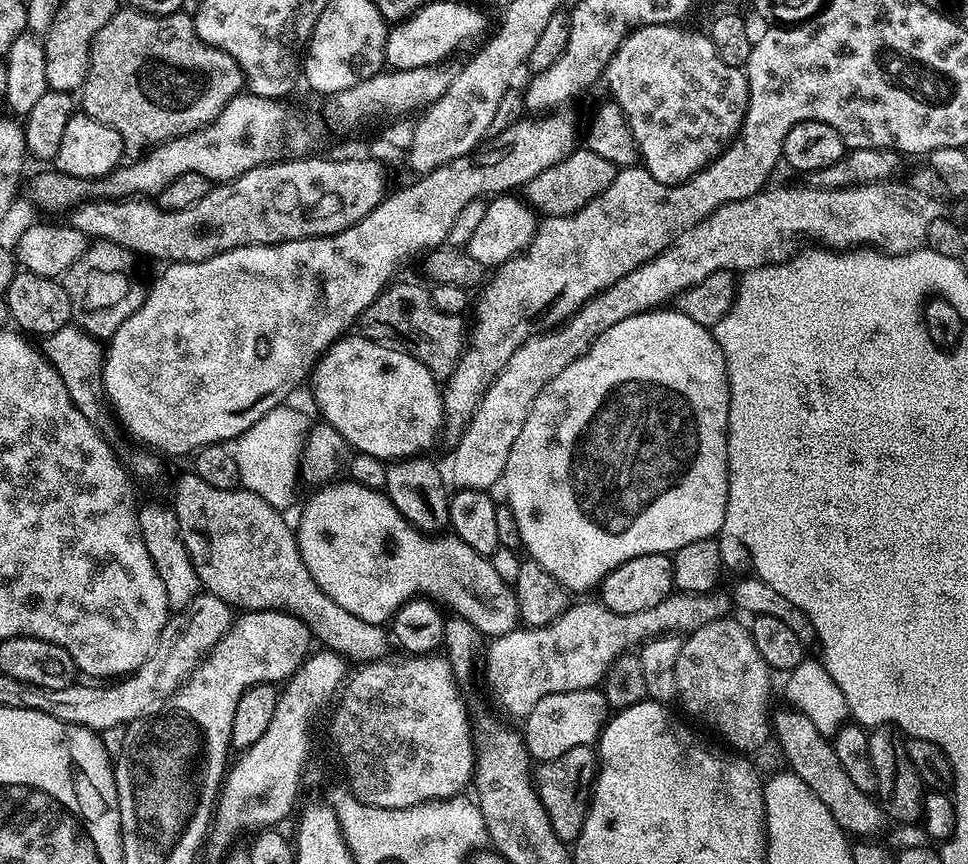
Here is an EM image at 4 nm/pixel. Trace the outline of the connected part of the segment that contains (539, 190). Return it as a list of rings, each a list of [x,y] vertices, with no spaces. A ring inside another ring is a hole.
[[[587,146],[577,147],[562,162],[542,170],[538,178],[530,178],[530,182],[522,189],[525,201],[541,217],[573,216],[582,206],[586,206],[594,198],[598,198],[614,182],[618,169],[615,164],[606,162],[599,154],[594,154]]]

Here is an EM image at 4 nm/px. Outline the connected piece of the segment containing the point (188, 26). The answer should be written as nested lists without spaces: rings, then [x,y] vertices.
[[[131,6],[121,7],[114,14],[114,18],[110,18],[110,22],[106,22],[106,26],[102,26],[102,30],[98,30],[98,34],[92,43],[90,66],[88,67],[86,82],[79,93],[78,100],[82,105],[83,115],[94,118],[98,122],[118,130],[118,134],[124,143],[124,151],[129,157],[139,158],[158,144],[164,144],[168,140],[185,136],[191,132],[197,132],[199,128],[205,128],[206,125],[211,124],[212,121],[218,118],[218,114],[233,98],[241,95],[242,89],[245,87],[244,75],[238,64],[234,62],[234,58],[230,58],[230,54],[226,54],[222,50],[202,42],[202,38],[198,38],[196,33],[195,19],[189,13],[187,16],[186,13],[187,11],[181,10],[165,16],[152,16],[150,13],[138,12]]]

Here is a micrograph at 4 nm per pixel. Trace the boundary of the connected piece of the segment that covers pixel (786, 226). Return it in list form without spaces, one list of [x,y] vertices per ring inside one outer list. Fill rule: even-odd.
[[[877,182],[874,184],[856,184],[852,188],[772,188],[765,187],[764,191],[754,194],[750,198],[735,200],[723,204],[718,210],[711,212],[705,220],[699,220],[681,232],[665,252],[658,253],[652,260],[642,266],[630,270],[618,282],[614,282],[597,296],[591,296],[571,318],[565,320],[558,328],[546,332],[542,336],[532,336],[518,350],[514,350],[510,362],[494,378],[490,390],[486,390],[484,397],[478,402],[474,414],[468,419],[464,427],[464,435],[451,445],[452,453],[442,460],[445,469],[450,468],[454,485],[457,489],[478,489],[487,491],[490,486],[496,485],[503,477],[506,458],[510,454],[510,446],[514,446],[514,438],[522,432],[522,426],[532,409],[534,398],[538,398],[541,390],[549,384],[555,376],[562,374],[570,362],[574,362],[595,342],[596,338],[610,326],[618,326],[631,316],[639,312],[651,312],[659,309],[673,298],[685,292],[690,286],[702,282],[715,272],[731,272],[743,274],[751,272],[754,268],[765,268],[768,264],[781,264],[786,259],[784,244],[791,240],[812,240],[813,245],[823,246],[829,250],[851,250],[857,246],[871,246],[883,253],[902,255],[904,252],[914,251],[925,247],[927,231],[930,222],[943,217],[946,210],[928,192],[919,192],[911,183],[892,184],[893,182]]]

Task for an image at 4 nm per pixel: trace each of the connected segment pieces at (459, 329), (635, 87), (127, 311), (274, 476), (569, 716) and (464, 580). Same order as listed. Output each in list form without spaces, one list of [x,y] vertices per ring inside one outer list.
[[[396,284],[384,289],[360,316],[359,335],[378,342],[387,348],[410,354],[430,370],[437,381],[447,381],[458,366],[466,347],[466,324],[458,316],[442,314],[434,306],[429,289],[420,284]]]
[[[675,23],[646,25],[644,28],[637,28],[621,42],[620,48],[609,60],[609,64],[602,75],[603,83],[608,83],[608,88],[612,91],[611,99],[622,110],[628,119],[630,130],[634,134],[634,142],[640,151],[640,160],[642,167],[649,172],[658,182],[663,184],[682,184],[685,180],[691,180],[697,176],[701,170],[708,167],[713,160],[716,160],[724,153],[724,149],[736,139],[741,124],[744,123],[744,115],[748,109],[748,78],[741,69],[734,66],[726,66],[718,58],[718,50],[714,50],[714,42],[711,35],[700,32],[686,32],[678,29]]]
[[[96,240],[89,243],[84,249],[82,258],[74,262],[74,266],[69,268],[62,277],[62,283],[66,294],[72,303],[72,314],[75,323],[83,328],[85,332],[97,338],[110,338],[142,306],[146,295],[146,284],[140,281],[140,276],[136,273],[137,253],[122,245],[115,244],[110,240]]]
[[[288,407],[270,410],[270,414],[258,418],[258,422],[254,422],[250,430],[237,436],[231,445],[243,488],[247,492],[258,494],[258,498],[281,510],[288,510],[296,496],[295,484],[301,475],[300,459],[303,458],[310,427],[310,420],[298,409]]]
[[[599,687],[546,694],[542,702],[538,702],[534,710],[530,710],[530,714],[523,717],[524,744],[533,761],[553,760],[566,754],[566,750],[574,750],[574,746],[595,745],[609,719],[610,709]]]
[[[344,478],[341,484],[336,483],[328,482],[315,489],[317,492],[305,502],[304,509],[300,512],[300,525],[297,523],[294,531],[296,534],[296,546],[300,551],[300,557],[306,566],[306,570],[310,572],[310,578],[314,578],[314,582],[318,582],[318,586],[323,592],[330,598],[334,598],[334,602],[338,602],[338,606],[342,606],[342,610],[350,610],[350,614],[354,614],[371,624],[384,624],[391,621],[395,612],[408,600],[427,598],[437,605],[443,606],[445,609],[453,608],[451,611],[455,615],[460,616],[466,622],[470,622],[480,631],[481,636],[485,638],[492,638],[497,634],[516,631],[520,615],[518,614],[518,602],[516,601],[513,585],[506,584],[498,578],[498,572],[494,570],[489,557],[480,556],[474,550],[470,550],[470,546],[466,546],[466,542],[462,542],[454,534],[429,534],[421,532],[409,520],[402,518],[402,514],[398,514],[398,510],[388,501],[388,497],[383,491],[357,484],[351,478]]]

